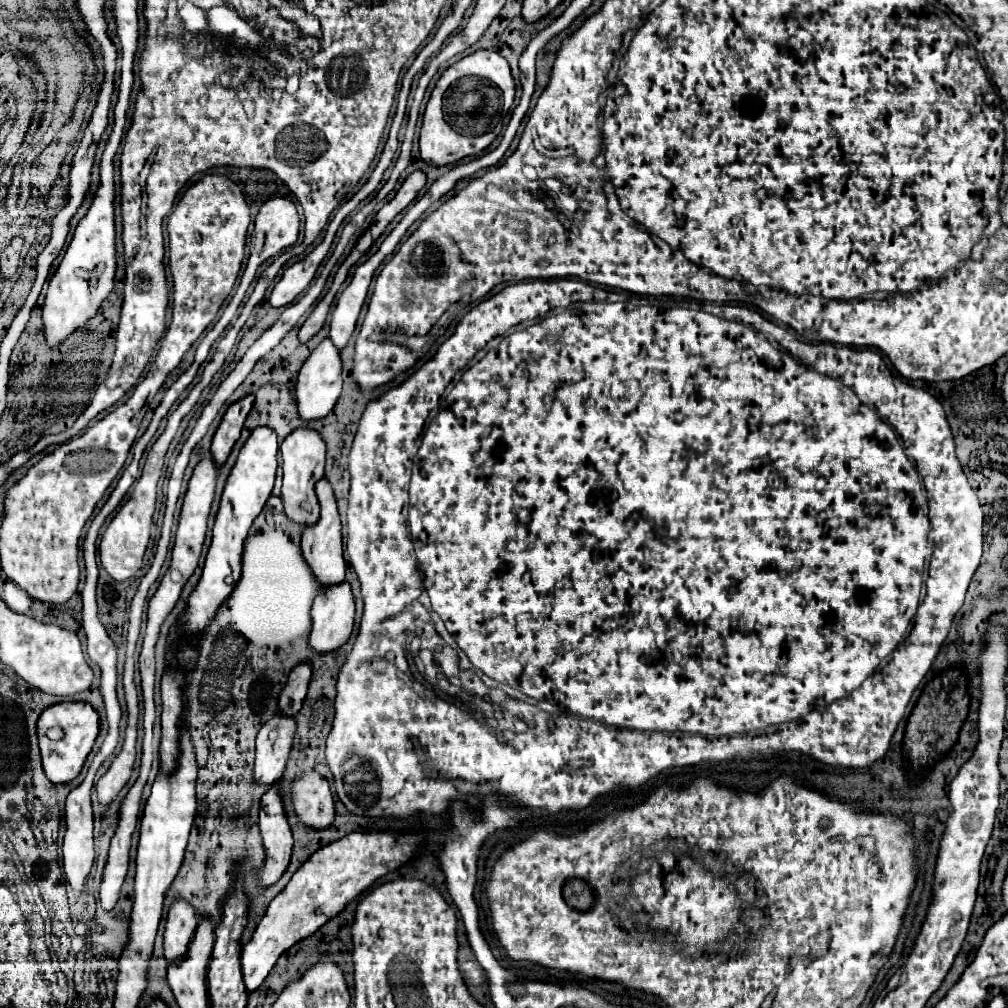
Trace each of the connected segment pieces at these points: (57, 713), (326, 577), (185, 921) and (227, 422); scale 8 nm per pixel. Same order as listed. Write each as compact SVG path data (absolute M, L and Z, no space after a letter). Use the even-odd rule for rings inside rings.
M84 701L56 703L48 709L44 709L38 719L38 739L40 739L40 753L42 753L42 765L44 765L46 777L56 785L72 781L82 771L82 765L84 765L88 753L92 751L98 731L100 731L100 715L90 703L84 703ZM52 725L58 725L64 729L66 737L62 741L50 741L46 737L46 729Z
M320 479L316 483L316 495L320 501L320 521L314 527L306 527L302 533L302 555L306 563L310 565L312 573L316 575L316 581L320 587L326 585L338 585L344 583L346 579L346 561L344 561L344 549L342 549L342 525L340 525L340 515L336 509L336 499L332 493L332 487L326 479Z
M174 901L168 913L166 931L164 931L164 955L168 963L178 963L186 957L188 941L196 931L198 919L186 901Z
M248 395L240 401L236 401L234 405L230 405L230 409L226 411L226 415L222 417L222 423L214 435L212 441L212 459L216 463L216 467L222 467L234 447L234 443L240 439L246 415L250 413L254 403L254 395Z

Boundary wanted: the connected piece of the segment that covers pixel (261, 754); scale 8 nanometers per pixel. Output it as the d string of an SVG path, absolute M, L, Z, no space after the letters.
M274 715L272 721L262 725L256 737L254 783L272 785L282 777L290 755L294 731L296 721L284 715Z

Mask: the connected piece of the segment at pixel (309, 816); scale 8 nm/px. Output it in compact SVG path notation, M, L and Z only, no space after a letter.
M304 771L292 779L290 801L300 821L314 831L334 825L334 797L328 781L316 771Z

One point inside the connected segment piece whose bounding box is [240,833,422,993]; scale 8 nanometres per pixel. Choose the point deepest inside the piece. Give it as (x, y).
(319, 890)

